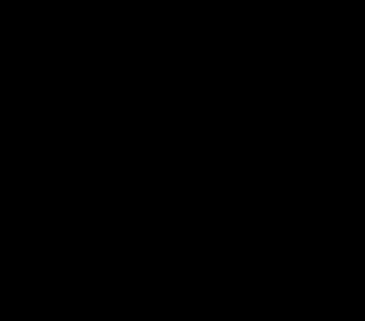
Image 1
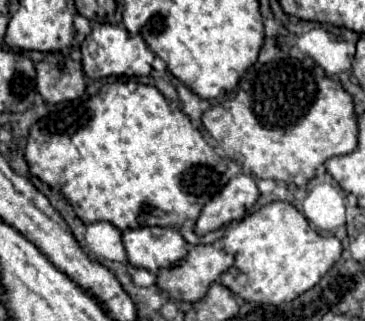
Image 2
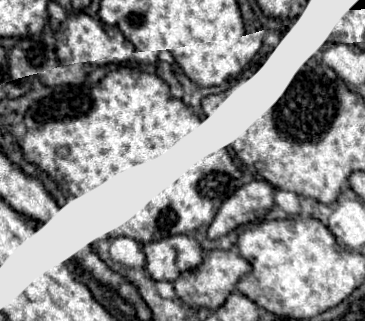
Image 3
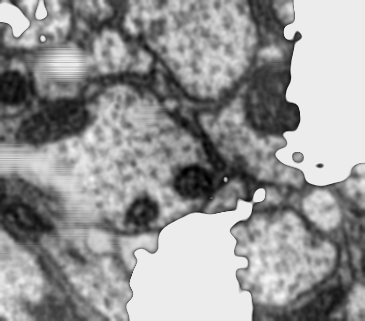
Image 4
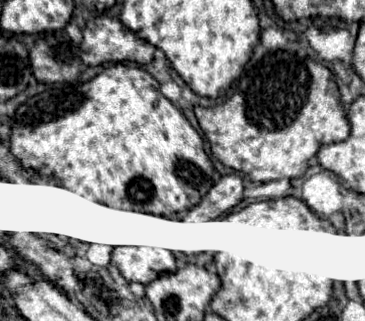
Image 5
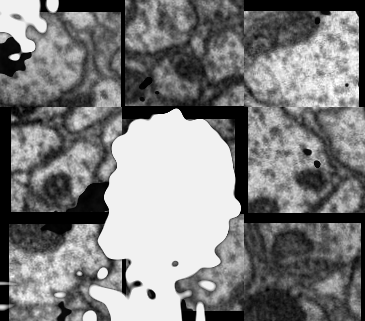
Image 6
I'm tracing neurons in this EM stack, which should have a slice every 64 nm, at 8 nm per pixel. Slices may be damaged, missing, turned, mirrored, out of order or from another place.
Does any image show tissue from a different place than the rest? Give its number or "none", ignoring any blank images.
none

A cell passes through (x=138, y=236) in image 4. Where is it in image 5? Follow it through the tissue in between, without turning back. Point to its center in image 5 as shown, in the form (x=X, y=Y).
(x=139, y=263)

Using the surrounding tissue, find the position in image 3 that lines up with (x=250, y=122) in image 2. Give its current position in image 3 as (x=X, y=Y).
(x=274, y=133)

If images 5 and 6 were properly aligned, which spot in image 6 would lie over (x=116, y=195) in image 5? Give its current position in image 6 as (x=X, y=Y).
(x=227, y=124)

